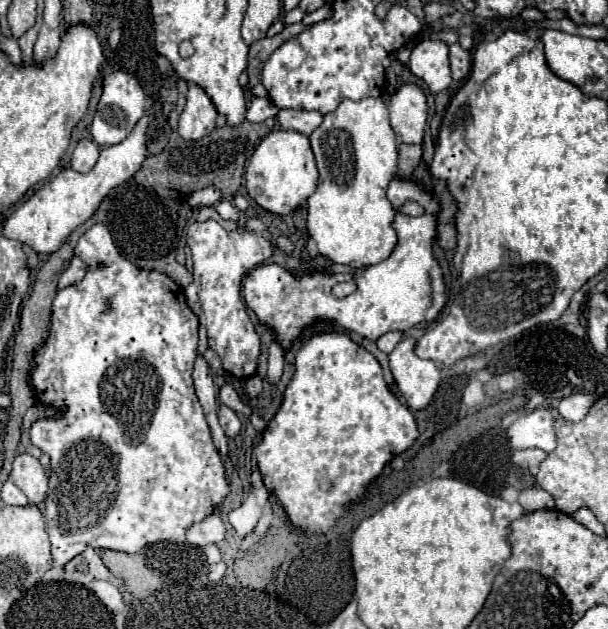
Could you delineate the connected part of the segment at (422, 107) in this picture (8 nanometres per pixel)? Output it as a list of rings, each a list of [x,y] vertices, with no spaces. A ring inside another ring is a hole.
[[[417,84],[401,86],[389,102],[389,118],[395,136],[403,144],[421,144],[427,122],[427,100]]]

